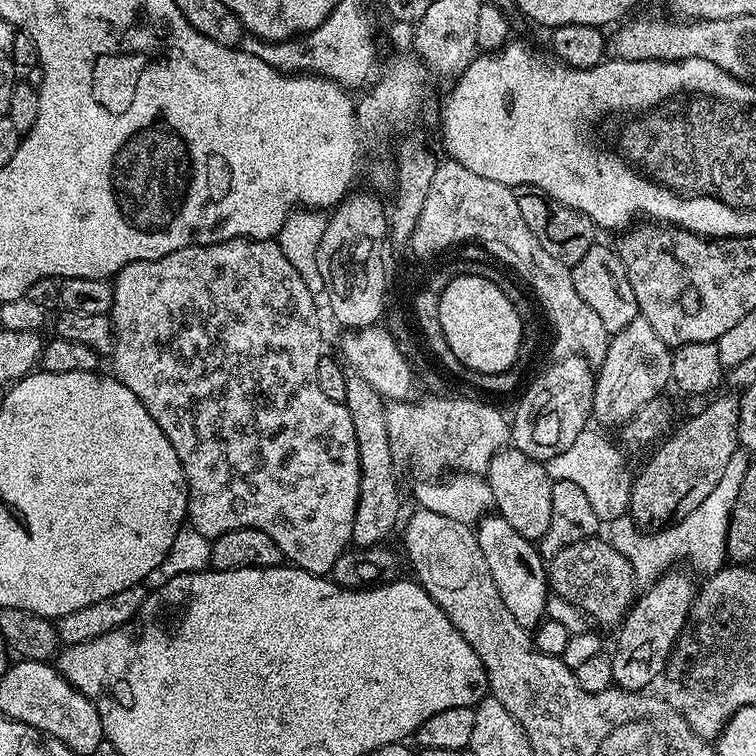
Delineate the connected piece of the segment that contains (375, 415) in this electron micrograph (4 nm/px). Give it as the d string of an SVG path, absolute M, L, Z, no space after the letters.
M355 374L348 376L346 398L342 401L350 410L350 422L354 422L354 438L358 438L360 459L360 497L354 510L351 543L357 548L384 544L387 536L396 528L400 516L400 488L396 485L396 474L392 470L394 461L390 450L390 434L386 434L386 402L366 382L366 378Z

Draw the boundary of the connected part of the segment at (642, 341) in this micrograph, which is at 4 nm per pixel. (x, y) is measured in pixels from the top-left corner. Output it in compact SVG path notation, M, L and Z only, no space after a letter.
M642 315L636 317L626 330L615 333L609 339L606 358L598 365L596 389L592 403L595 423L623 425L646 402L657 399L672 379L673 349L659 338L658 334Z

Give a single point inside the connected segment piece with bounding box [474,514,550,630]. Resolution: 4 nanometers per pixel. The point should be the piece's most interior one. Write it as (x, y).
(520, 572)

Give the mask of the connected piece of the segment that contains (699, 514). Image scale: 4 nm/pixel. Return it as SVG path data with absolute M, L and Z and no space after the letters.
M737 452L732 455L725 473L722 474L718 485L714 486L709 497L683 519L653 531L656 532L654 534L636 532L640 530L636 529L635 520L628 514L607 523L608 543L614 545L615 549L630 561L639 583L652 583L672 567L679 565L676 563L682 560L691 560L702 568L708 568L707 571L710 572L725 565L725 540L726 530L729 528L730 510L733 509L739 487L742 486L748 462L749 457L745 453Z

